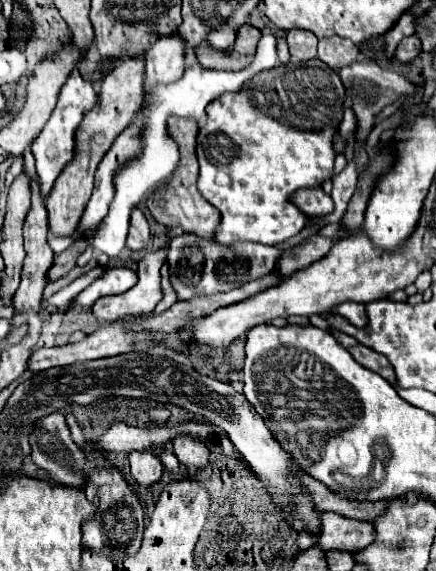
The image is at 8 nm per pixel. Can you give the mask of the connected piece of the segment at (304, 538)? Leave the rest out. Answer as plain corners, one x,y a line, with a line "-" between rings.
301,531
301,533
297,535
297,545
299,545
299,549
301,549
301,551
305,551
305,549
313,547
315,543
317,543
317,535
315,535
315,533

